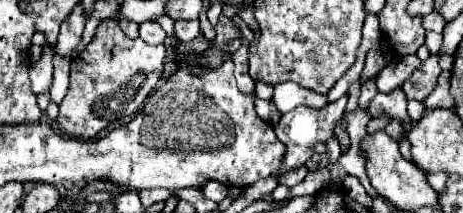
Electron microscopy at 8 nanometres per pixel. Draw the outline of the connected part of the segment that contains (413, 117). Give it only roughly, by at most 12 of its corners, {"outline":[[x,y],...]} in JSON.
{"outline":[[409,101],[409,123],[403,125],[409,129],[413,121],[423,115],[425,107],[421,101]]}

